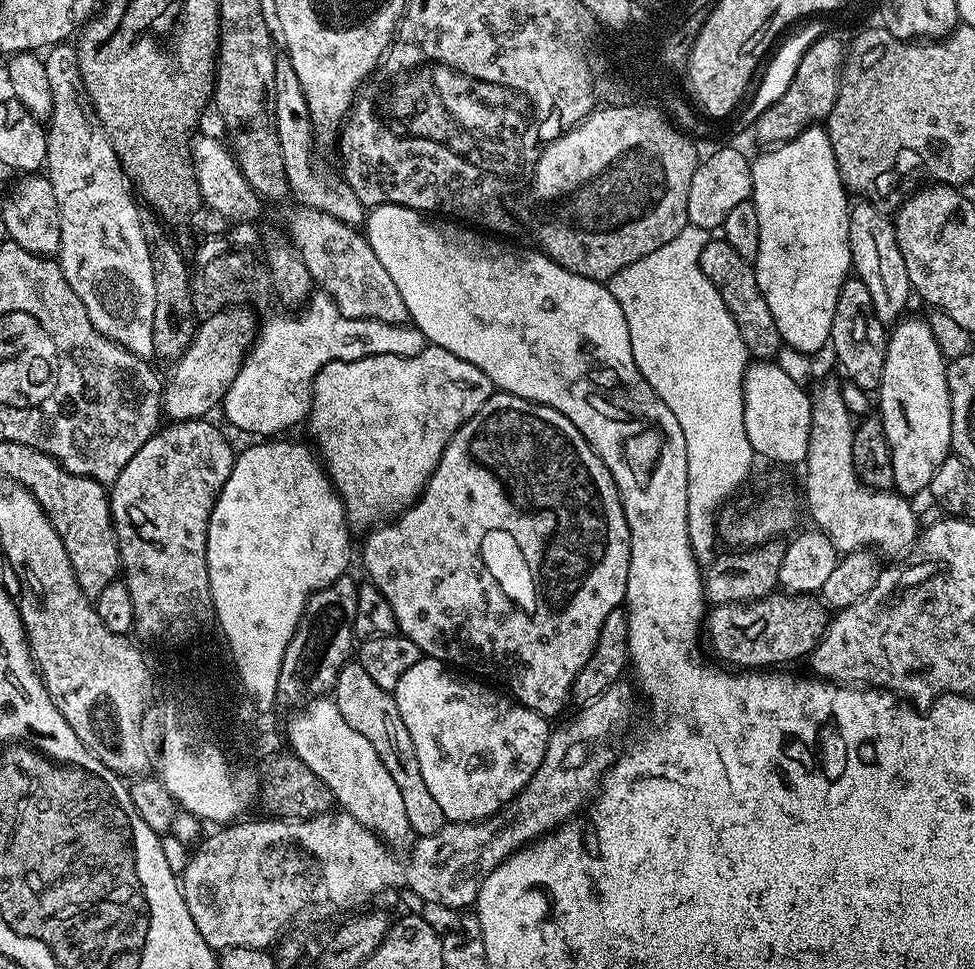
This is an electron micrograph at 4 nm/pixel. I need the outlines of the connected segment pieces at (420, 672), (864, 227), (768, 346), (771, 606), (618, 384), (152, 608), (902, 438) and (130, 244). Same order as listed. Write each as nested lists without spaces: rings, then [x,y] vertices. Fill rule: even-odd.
[[[421,658],[418,662],[414,662],[414,666],[410,666],[410,670],[406,670],[406,674],[402,674],[402,678],[398,678],[398,686],[394,695],[398,706],[398,714],[402,714],[402,722],[406,725],[406,730],[410,734],[410,742],[414,742],[414,754],[418,758],[418,766],[422,770],[422,782],[426,782],[426,790],[430,790],[430,794],[434,794],[434,802],[438,802],[438,806],[442,806],[445,821],[458,824],[475,824],[494,817],[492,815],[503,806],[504,800],[511,800],[512,802],[519,797],[521,789],[527,786],[531,776],[538,770],[539,764],[543,762],[543,756],[547,750],[550,725],[548,726],[549,721],[545,717],[539,716],[534,710],[525,708],[523,704],[515,699],[509,698],[507,695],[504,695],[505,697],[499,696],[495,692],[495,690],[497,691],[495,687],[492,687],[493,689],[487,688],[484,685],[487,683],[484,682],[467,684],[466,681],[451,676],[447,671],[451,672],[444,661]]]
[[[860,198],[851,205],[850,218],[850,254],[855,275],[870,290],[874,301],[874,310],[885,326],[893,325],[900,317],[910,296],[910,285],[906,274],[906,262],[898,246],[896,225],[885,213],[879,212],[876,205],[867,198]]]
[[[723,238],[709,239],[706,250],[702,250],[700,265],[718,294],[722,294],[722,302],[726,302],[730,314],[739,324],[749,357],[756,362],[775,361],[775,356],[782,349],[782,341],[778,326],[774,326],[774,314],[770,314],[770,306],[766,306],[766,298],[762,298],[762,290],[758,290],[755,267],[742,259],[738,250],[734,250],[734,246],[730,246]]]
[[[777,594],[769,595],[767,598],[755,599],[747,603],[731,603],[731,604],[718,604],[709,607],[706,612],[706,624],[708,620],[708,632],[712,638],[712,646],[716,650],[717,654],[722,659],[726,660],[733,669],[736,670],[749,670],[751,668],[771,668],[775,663],[790,663],[792,661],[803,661],[805,657],[811,653],[812,649],[816,647],[816,641],[820,639],[822,635],[822,623],[820,624],[820,616],[814,609],[808,608],[808,600],[804,598],[784,598],[788,600],[782,600]]]
[[[379,204],[366,216],[368,244],[373,248],[381,265],[386,268],[386,273],[393,278],[394,285],[398,286],[398,294],[402,296],[402,301],[408,311],[408,320],[424,335],[425,341],[429,345],[442,350],[450,350],[450,354],[478,366],[478,370],[482,370],[482,374],[486,374],[486,378],[490,378],[499,391],[509,392],[518,398],[533,400],[536,404],[545,404],[558,410],[558,414],[570,418],[570,422],[574,422],[574,426],[582,434],[582,438],[586,438],[586,442],[596,451],[601,462],[606,465],[619,492],[630,530],[632,553],[630,554],[630,570],[624,599],[628,621],[632,626],[636,624],[634,615],[636,588],[650,588],[652,592],[660,592],[664,588],[668,552],[684,550],[684,560],[689,560],[693,556],[692,547],[688,541],[688,495],[686,494],[688,467],[686,466],[686,438],[682,438],[682,426],[678,426],[678,418],[674,418],[674,414],[670,414],[666,402],[662,402],[662,398],[658,398],[651,386],[641,378],[638,366],[634,362],[634,354],[630,350],[630,330],[626,330],[626,314],[622,314],[622,306],[618,306],[612,291],[601,281],[582,278],[578,274],[558,266],[558,262],[554,262],[543,252],[533,250],[531,247],[529,247],[530,249],[515,248],[512,244],[491,240],[493,237],[483,231],[473,230],[471,227],[461,226],[456,222],[450,222],[454,224],[435,224],[432,220],[435,219],[401,204]]]
[[[201,418],[198,420],[181,420],[173,423],[172,428],[163,428],[153,434],[144,445],[126,462],[122,474],[110,486],[110,503],[112,506],[112,525],[116,527],[116,537],[120,547],[120,566],[124,585],[130,590],[130,598],[136,596],[134,614],[140,612],[140,620],[152,628],[152,632],[160,632],[160,628],[176,628],[176,632],[188,632],[204,612],[208,612],[208,604],[212,601],[210,594],[210,578],[208,577],[208,563],[206,562],[206,538],[208,537],[208,518],[212,513],[212,507],[216,504],[216,498],[220,495],[226,478],[230,478],[230,470],[234,459],[234,451],[228,445],[228,440],[211,424],[211,419]]]
[[[901,319],[891,329],[886,350],[886,362],[882,370],[878,397],[880,409],[878,415],[884,429],[888,445],[892,451],[892,465],[895,491],[905,498],[912,498],[915,492],[920,492],[931,485],[938,466],[953,451],[952,446],[952,395],[948,393],[948,373],[946,361],[940,353],[938,342],[932,333],[931,323],[924,320]]]
[[[65,42],[49,47],[46,55],[48,57],[44,56],[42,61],[53,95],[53,114],[50,119],[52,132],[50,128],[47,133],[46,175],[52,183],[60,215],[60,269],[64,271],[66,282],[82,302],[98,334],[111,340],[117,348],[124,348],[131,356],[148,358],[148,355],[152,356],[155,353],[156,283],[154,266],[150,266],[150,250],[146,246],[146,238],[142,238],[142,226],[136,223],[136,212],[133,212],[131,200],[134,196],[130,191],[129,181],[120,166],[117,152],[111,146],[109,136],[94,119],[92,101],[84,88],[84,78],[80,73],[79,51],[71,43]]]

